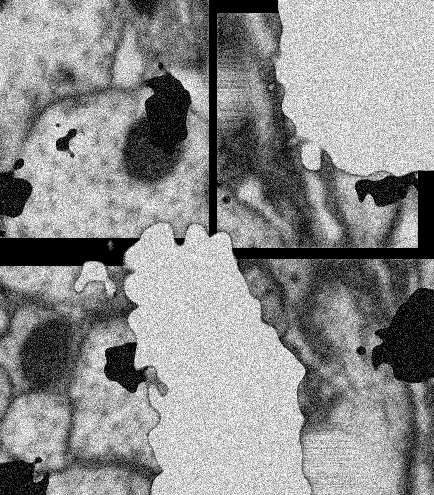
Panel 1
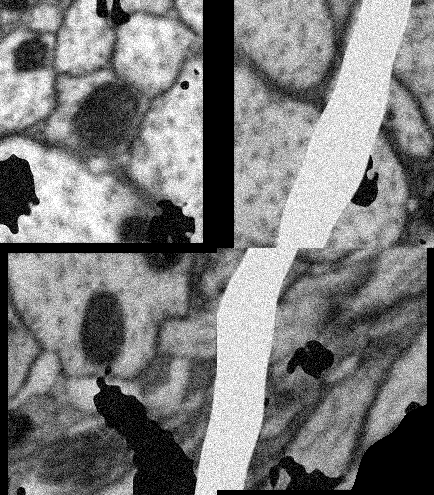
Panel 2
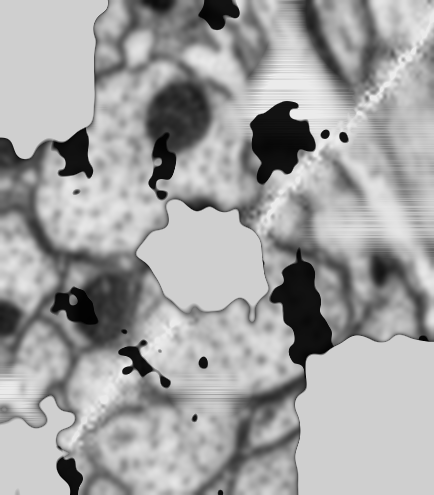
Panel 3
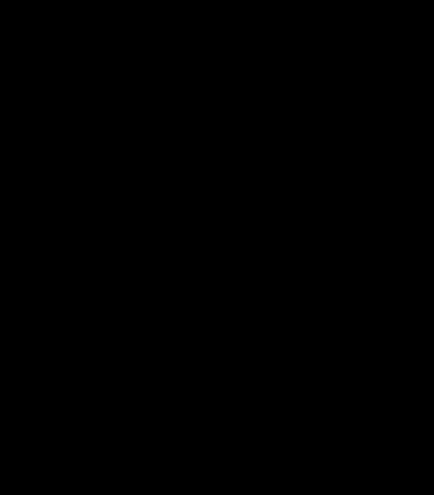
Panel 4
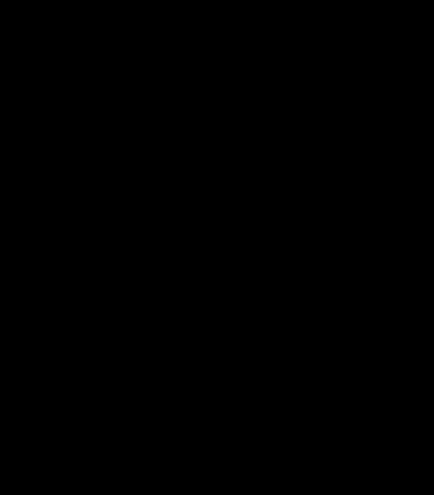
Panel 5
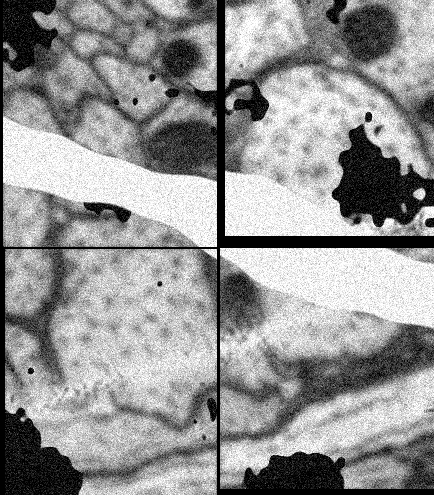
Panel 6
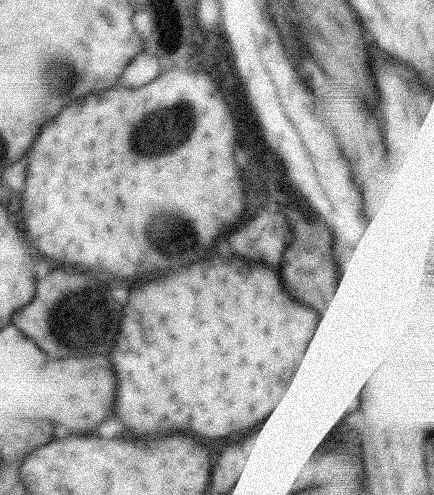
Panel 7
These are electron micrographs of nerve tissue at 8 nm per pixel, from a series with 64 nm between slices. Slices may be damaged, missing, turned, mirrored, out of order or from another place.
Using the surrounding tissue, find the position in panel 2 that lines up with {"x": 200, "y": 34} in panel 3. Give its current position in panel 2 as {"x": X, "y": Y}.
{"x": 80, "y": 415}

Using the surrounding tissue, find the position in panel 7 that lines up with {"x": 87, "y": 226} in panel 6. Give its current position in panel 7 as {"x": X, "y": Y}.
{"x": 124, "y": 405}

